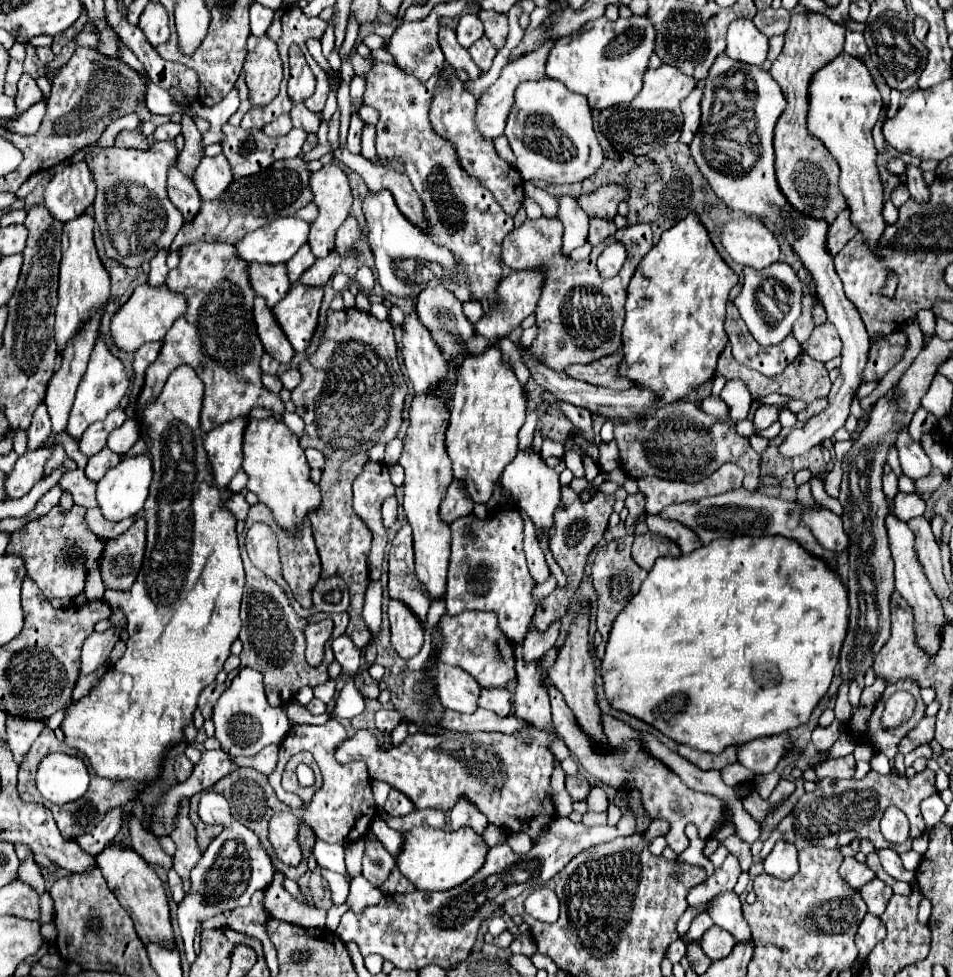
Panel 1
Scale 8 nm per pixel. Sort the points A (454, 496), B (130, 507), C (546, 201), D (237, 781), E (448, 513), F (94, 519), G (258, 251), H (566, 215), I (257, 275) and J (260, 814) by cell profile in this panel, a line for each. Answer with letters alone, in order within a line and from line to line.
A E
B
C
D J
F
G
H
I

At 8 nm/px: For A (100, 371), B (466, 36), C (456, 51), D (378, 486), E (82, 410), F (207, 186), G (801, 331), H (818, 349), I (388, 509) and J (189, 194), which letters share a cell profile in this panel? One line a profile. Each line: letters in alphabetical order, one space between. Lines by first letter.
A E
B
C
D
F
G
H
I
J

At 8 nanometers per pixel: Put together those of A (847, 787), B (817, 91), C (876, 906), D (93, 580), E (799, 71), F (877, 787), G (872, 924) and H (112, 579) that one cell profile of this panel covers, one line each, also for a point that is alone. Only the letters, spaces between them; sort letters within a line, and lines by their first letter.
A F
B
C
D
E
G
H

